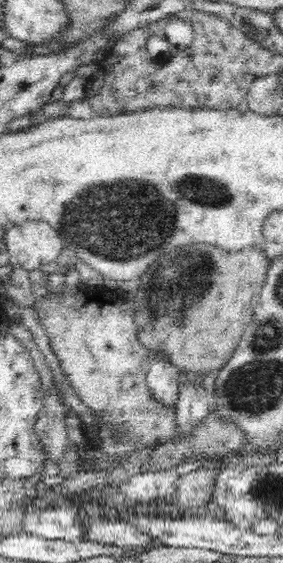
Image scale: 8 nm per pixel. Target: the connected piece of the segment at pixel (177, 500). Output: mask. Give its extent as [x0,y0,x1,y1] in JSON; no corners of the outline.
[172,467,217,508]

